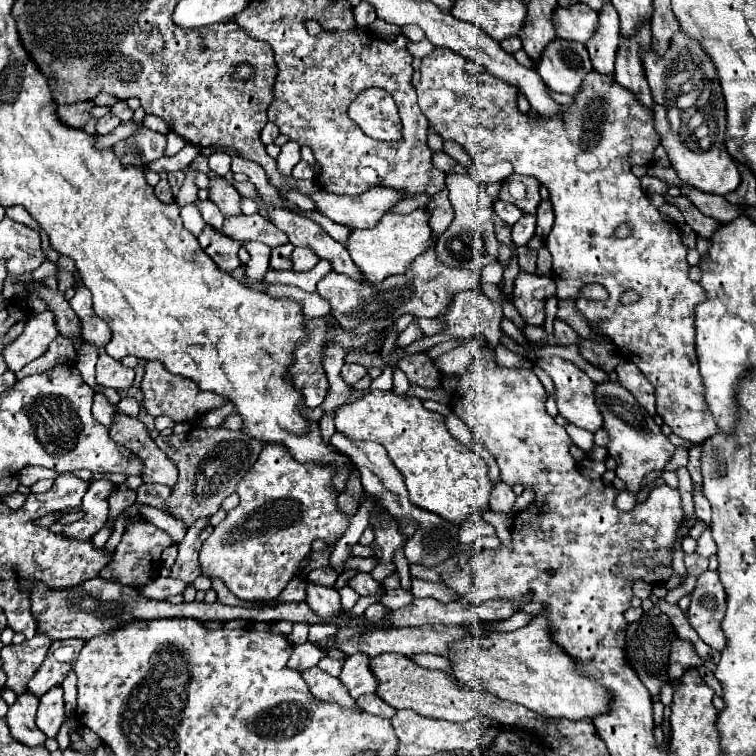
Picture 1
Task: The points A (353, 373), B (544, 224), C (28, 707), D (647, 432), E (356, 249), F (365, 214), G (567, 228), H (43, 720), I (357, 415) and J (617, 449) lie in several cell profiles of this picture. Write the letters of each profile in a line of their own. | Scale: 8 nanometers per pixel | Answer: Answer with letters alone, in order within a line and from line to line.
A
B
C
D J
E
F
G
H
I

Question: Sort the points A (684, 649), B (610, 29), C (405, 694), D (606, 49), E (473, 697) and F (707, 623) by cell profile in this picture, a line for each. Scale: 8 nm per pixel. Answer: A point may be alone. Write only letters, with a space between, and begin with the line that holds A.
A
B D
C E
F

